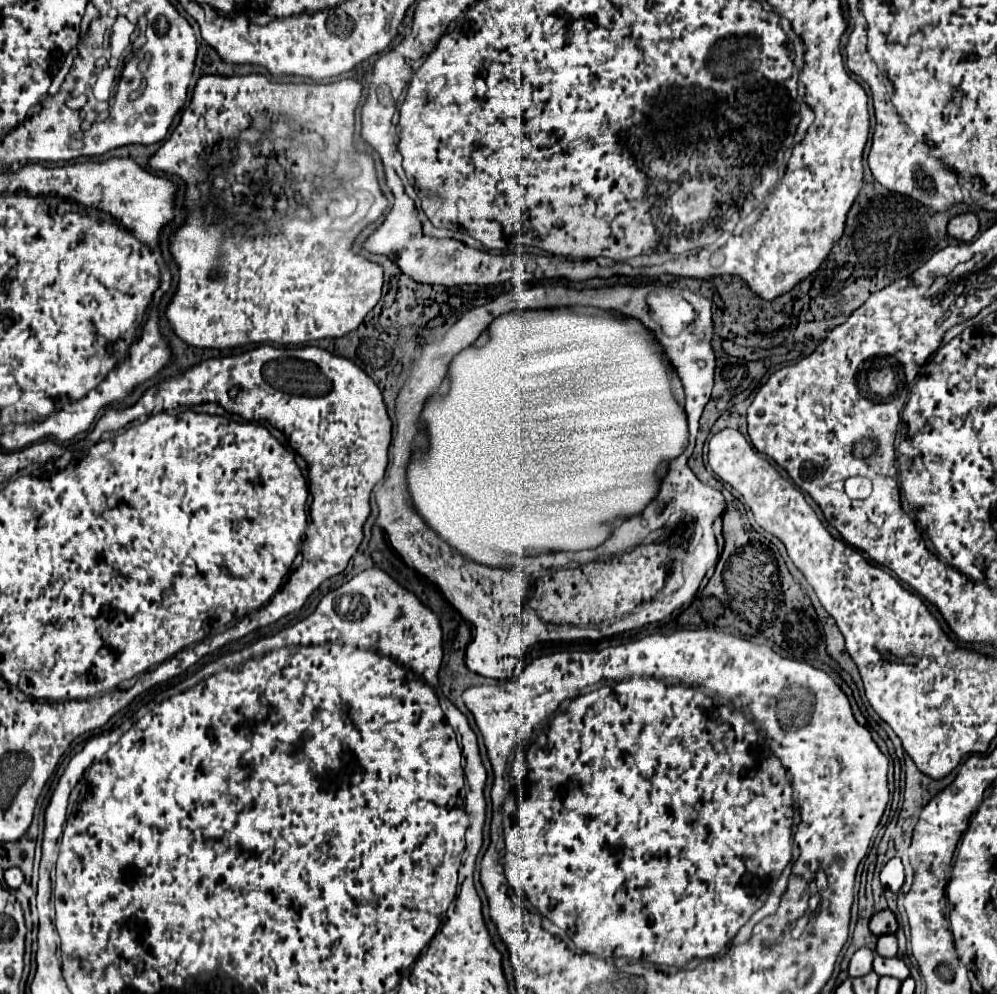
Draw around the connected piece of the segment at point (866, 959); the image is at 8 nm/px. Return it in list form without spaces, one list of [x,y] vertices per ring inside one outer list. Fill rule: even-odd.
[[[869,948],[857,950],[849,962],[849,976],[851,978],[865,976],[871,970],[873,970],[873,952]]]

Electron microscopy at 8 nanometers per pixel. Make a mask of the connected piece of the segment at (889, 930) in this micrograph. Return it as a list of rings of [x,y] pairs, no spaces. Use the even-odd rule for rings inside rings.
[[[881,910],[881,912],[873,914],[873,918],[869,922],[869,928],[877,936],[895,934],[895,930],[897,930],[897,918],[895,918],[895,914],[891,910]]]

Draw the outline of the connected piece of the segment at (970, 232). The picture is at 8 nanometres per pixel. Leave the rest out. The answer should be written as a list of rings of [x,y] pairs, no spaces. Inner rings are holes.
[[[963,212],[957,214],[949,220],[949,236],[959,240],[959,242],[971,242],[975,238],[975,234],[979,232],[979,220],[973,212]]]

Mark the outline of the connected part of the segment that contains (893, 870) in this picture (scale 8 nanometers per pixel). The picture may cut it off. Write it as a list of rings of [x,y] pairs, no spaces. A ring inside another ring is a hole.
[[[895,856],[881,870],[881,884],[883,884],[883,888],[887,888],[891,892],[899,892],[903,882],[905,882],[905,870],[903,870],[901,858]]]

